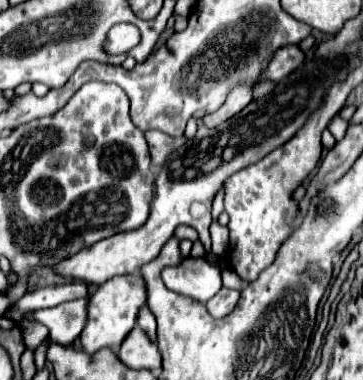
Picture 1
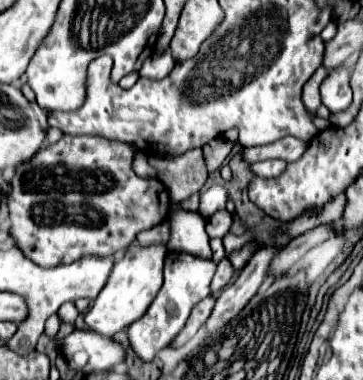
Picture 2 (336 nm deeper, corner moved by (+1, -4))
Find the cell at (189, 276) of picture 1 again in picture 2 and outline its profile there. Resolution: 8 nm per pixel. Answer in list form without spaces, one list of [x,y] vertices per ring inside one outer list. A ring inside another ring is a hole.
[[[168,252],[164,260],[164,286],[160,288],[158,296],[150,304],[148,312],[128,326],[128,338],[134,352],[144,360],[150,362],[162,348],[170,346],[170,342],[178,336],[184,328],[192,308],[210,294],[210,282],[216,272],[216,262],[198,258],[192,254],[182,252]]]

